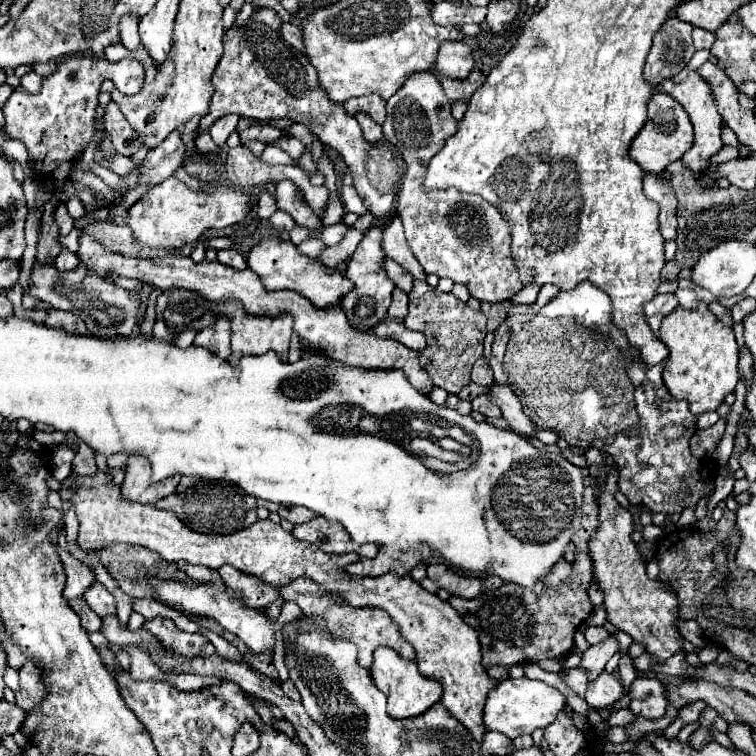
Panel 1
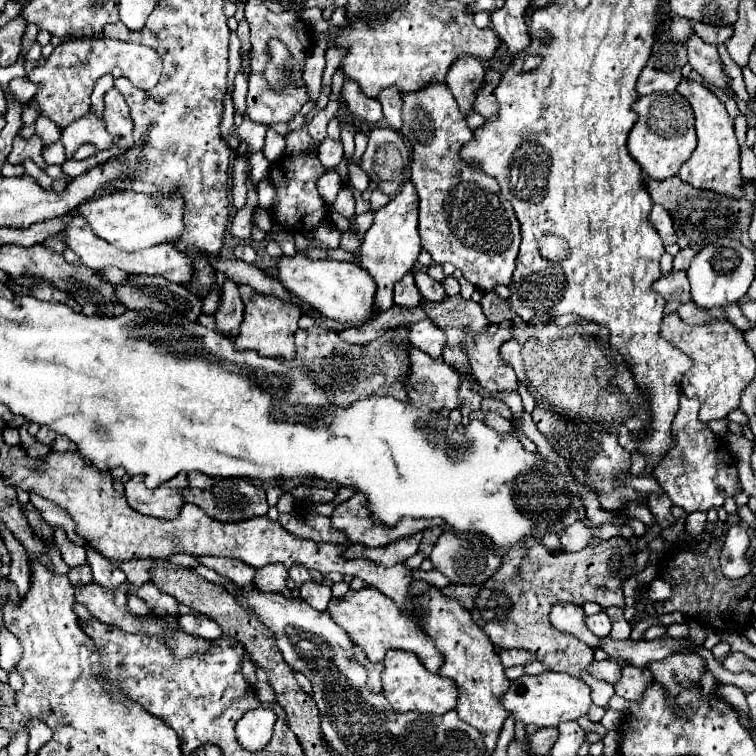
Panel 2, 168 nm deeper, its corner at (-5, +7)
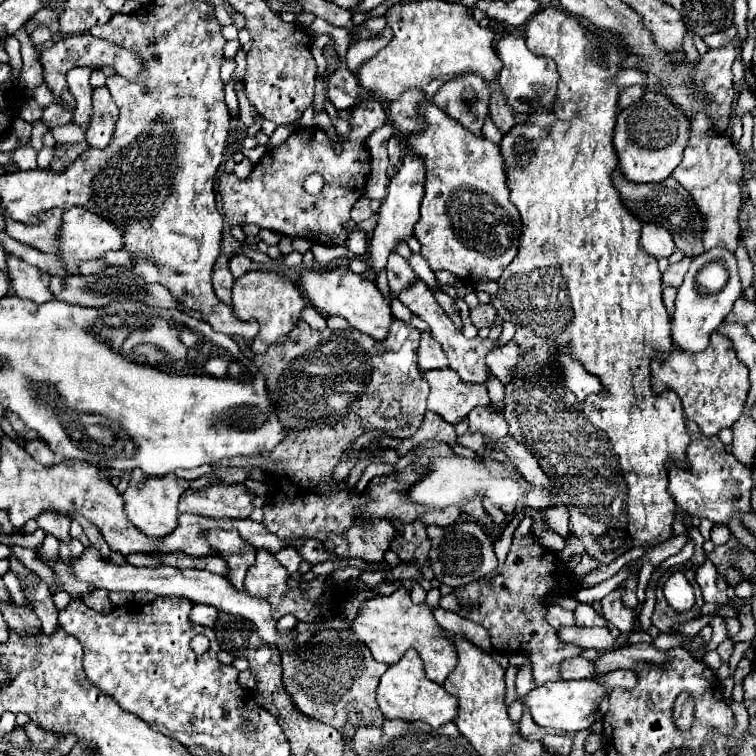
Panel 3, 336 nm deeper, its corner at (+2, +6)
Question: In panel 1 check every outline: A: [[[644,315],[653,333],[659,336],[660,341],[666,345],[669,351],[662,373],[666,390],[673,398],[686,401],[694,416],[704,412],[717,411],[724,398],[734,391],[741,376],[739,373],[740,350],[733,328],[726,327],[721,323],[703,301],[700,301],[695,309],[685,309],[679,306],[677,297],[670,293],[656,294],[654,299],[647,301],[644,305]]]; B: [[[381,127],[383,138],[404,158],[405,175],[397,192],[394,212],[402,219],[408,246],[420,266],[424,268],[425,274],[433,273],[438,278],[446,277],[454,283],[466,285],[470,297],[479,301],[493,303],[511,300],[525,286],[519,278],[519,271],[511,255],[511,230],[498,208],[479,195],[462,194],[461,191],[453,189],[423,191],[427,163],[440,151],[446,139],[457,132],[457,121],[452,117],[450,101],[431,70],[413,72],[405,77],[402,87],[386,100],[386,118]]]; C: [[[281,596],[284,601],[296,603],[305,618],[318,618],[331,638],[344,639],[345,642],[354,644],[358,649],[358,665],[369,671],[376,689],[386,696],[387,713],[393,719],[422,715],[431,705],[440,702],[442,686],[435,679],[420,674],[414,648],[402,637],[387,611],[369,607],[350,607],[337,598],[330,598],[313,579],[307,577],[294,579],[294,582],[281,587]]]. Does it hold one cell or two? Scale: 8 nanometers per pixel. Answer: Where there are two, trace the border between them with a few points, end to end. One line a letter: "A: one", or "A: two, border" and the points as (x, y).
A: two, border (678, 306), (661, 321), (658, 334)
B: one
C: two, border (414, 660), (405, 658), (389, 646), (380, 645), (372, 653), (372, 662), (367, 670)

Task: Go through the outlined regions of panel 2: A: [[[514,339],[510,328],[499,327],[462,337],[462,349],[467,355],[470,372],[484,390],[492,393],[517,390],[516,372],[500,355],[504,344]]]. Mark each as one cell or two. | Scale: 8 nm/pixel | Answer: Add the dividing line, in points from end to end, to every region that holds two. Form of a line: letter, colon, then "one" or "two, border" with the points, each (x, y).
A: one

